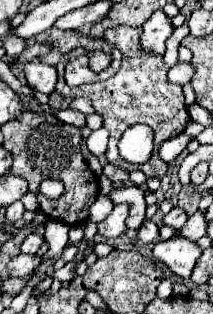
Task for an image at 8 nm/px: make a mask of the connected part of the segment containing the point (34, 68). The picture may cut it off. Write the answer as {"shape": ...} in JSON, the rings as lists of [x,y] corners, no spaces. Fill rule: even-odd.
{"shape":[[[29,62],[23,66],[23,74],[27,78],[27,84],[37,88],[39,92],[51,94],[57,84],[57,70],[55,66],[43,64],[43,62]]]}

